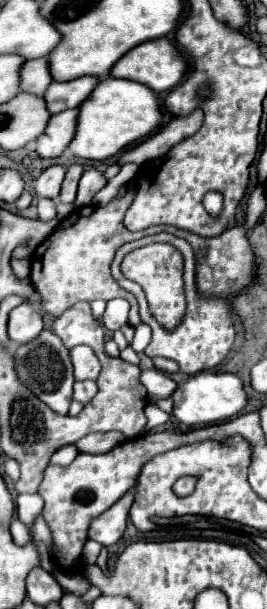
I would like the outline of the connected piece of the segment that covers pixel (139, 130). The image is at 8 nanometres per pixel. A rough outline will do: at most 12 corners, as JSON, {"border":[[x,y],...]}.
{"border":[[110,75],[78,109],[68,149],[102,161],[162,121],[142,83]]}

